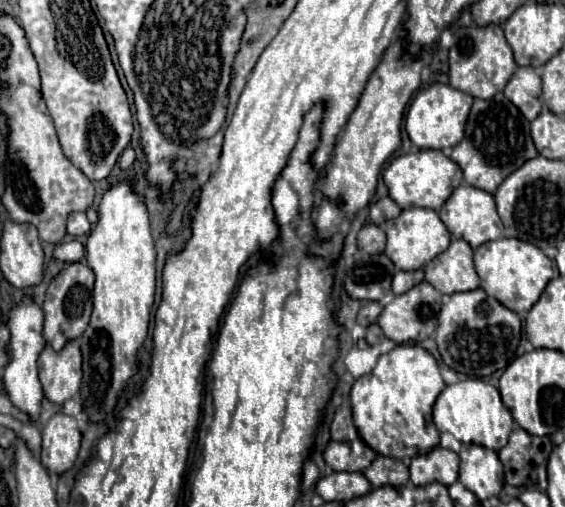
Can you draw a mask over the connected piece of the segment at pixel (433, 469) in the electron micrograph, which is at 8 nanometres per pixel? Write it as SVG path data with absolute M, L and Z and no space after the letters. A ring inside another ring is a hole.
M433 447L429 453L413 457L409 471L413 485L427 485L433 481L451 485L459 475L459 455L451 449Z

